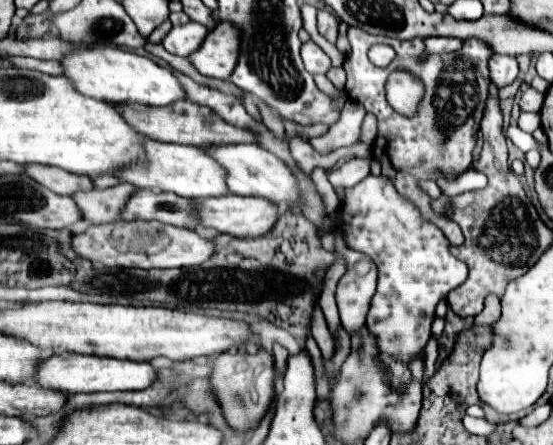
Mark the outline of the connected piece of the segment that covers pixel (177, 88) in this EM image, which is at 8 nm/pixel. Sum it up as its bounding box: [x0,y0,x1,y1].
[62,47,186,107]

